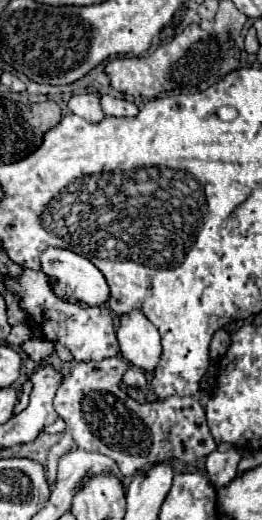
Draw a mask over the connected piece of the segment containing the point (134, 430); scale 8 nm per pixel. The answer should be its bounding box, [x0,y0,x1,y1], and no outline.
[53,357,217,477]

